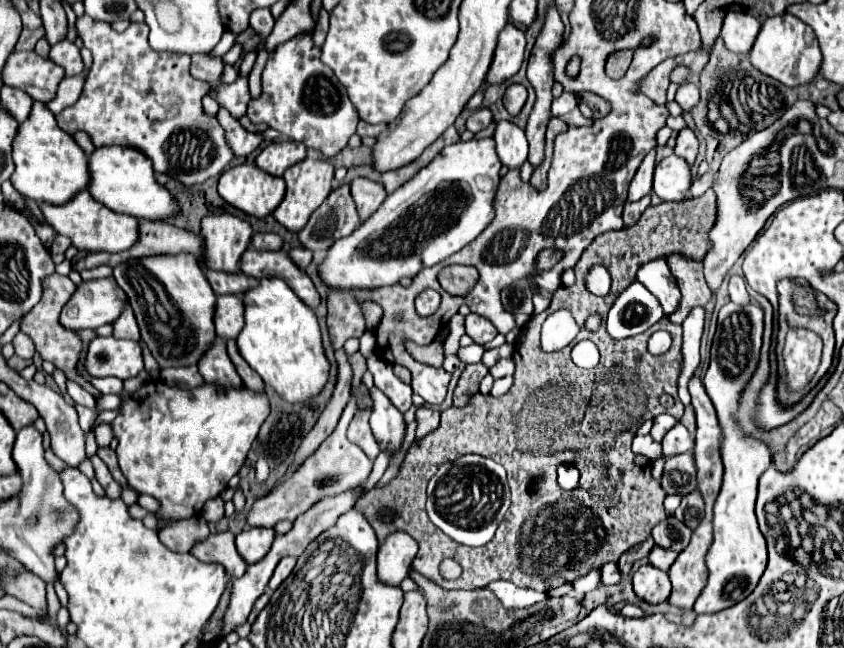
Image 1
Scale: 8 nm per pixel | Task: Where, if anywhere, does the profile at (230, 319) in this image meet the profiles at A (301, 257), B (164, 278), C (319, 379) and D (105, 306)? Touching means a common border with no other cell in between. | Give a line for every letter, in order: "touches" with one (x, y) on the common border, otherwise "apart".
A: apart
B: touches (213, 316)
C: touches (243, 318)
D: apart

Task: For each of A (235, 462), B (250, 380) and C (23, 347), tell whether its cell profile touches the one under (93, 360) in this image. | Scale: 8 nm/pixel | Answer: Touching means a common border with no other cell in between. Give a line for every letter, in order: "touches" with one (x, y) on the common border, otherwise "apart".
A: touches (108, 376)
B: apart
C: apart

